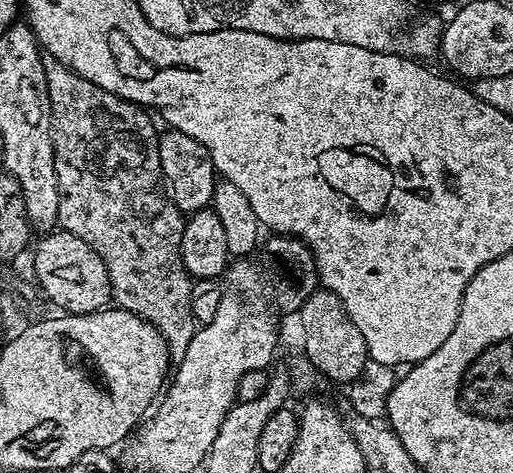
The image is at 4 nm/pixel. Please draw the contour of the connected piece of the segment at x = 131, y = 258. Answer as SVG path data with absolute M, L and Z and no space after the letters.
M49 56L43 57L43 70L47 80L47 90L49 91L49 103L51 104L51 138L55 144L55 170L57 171L57 183L59 184L59 220L62 232L72 233L97 251L105 263L109 273L109 283L111 284L111 296L114 304L118 308L129 311L157 327L159 334L165 339L167 353L172 362L177 363L185 355L189 343L193 339L197 328L197 322L191 310L191 287L193 279L187 273L185 263L181 259L181 235L183 234L184 214L179 212L177 206L172 205L164 186L161 184L161 159L159 158L159 137L155 133L155 125L151 122L152 114L141 105L134 105L131 101L121 99L93 83L89 79L81 79L69 67L65 67L57 59Z

